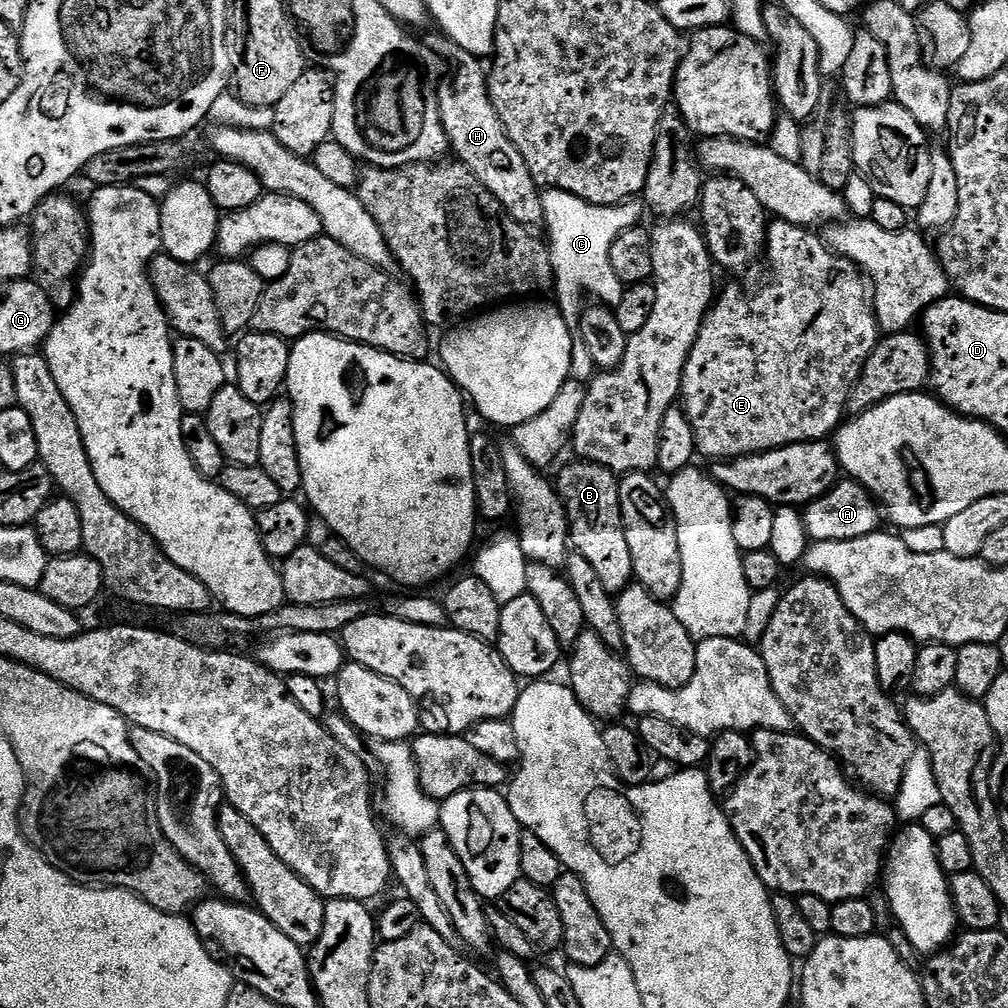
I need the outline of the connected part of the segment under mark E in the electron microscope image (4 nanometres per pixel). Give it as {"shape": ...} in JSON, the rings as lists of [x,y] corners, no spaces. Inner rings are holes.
{"shape":[[[773,219],[768,225],[766,245],[766,260],[772,263],[772,268],[776,271],[772,284],[766,285],[757,296],[752,296],[749,300],[744,297],[744,292],[740,288],[728,288],[725,292],[723,289],[715,297],[712,307],[708,309],[708,314],[704,317],[704,324],[700,328],[698,338],[690,350],[684,367],[678,397],[684,412],[690,418],[690,426],[694,426],[696,451],[701,457],[713,456],[711,459],[716,462],[735,460],[738,456],[753,456],[787,444],[797,444],[807,440],[828,440],[845,419],[852,387],[858,382],[864,364],[875,350],[882,333],[879,324],[876,323],[874,304],[870,299],[870,292],[866,287],[866,280],[861,269],[856,267],[854,261],[832,251],[817,233],[815,236],[812,232],[815,231],[803,224],[791,224],[785,220]]]}

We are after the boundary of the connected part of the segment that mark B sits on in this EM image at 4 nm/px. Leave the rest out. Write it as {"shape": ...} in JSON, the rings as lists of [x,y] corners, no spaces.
{"shape":[[[579,458],[573,461],[554,480],[554,487],[568,512],[571,547],[590,561],[606,590],[619,594],[634,580],[634,558],[630,558],[620,509],[620,480],[617,473],[606,466]]]}

